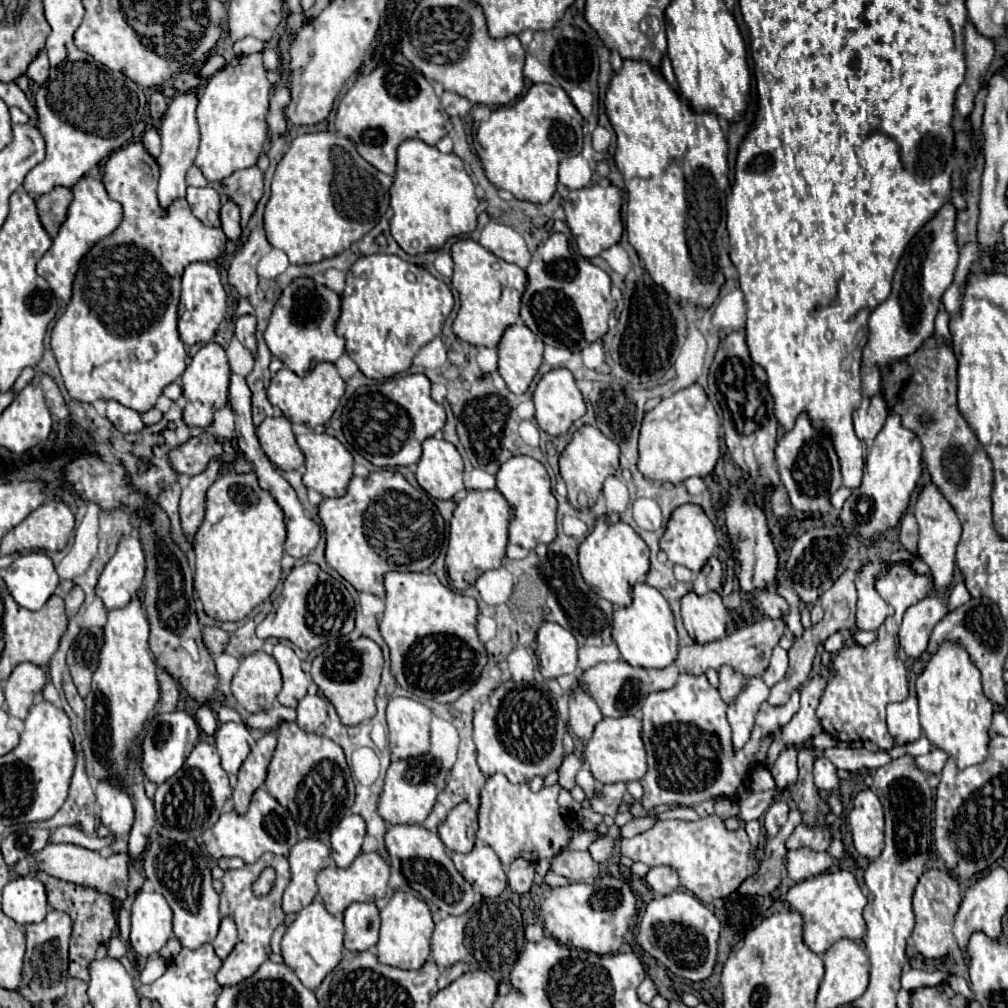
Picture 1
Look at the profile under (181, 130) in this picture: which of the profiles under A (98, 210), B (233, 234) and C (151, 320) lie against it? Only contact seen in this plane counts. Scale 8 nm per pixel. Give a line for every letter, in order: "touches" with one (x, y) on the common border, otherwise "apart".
A: apart
B: apart
C: touches (157, 188)

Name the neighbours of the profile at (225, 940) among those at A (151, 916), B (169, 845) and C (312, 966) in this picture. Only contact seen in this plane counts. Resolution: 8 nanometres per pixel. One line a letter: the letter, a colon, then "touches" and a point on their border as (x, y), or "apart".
A: apart
B: touches (217, 930)
C: apart

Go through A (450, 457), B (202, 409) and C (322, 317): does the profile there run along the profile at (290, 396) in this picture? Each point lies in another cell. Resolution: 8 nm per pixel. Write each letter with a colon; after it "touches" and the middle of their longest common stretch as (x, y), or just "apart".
A: apart
B: apart
C: touches (309, 370)

